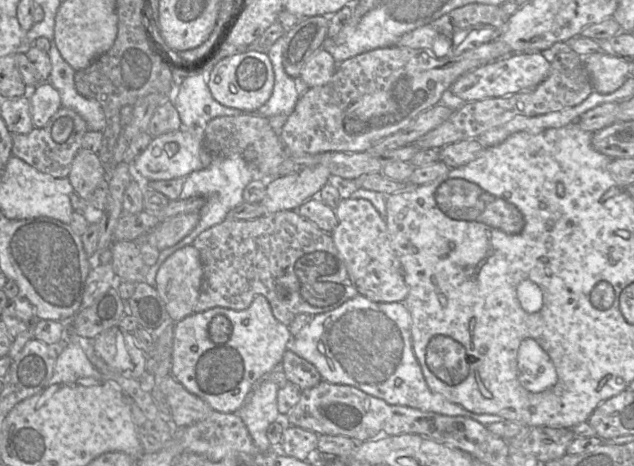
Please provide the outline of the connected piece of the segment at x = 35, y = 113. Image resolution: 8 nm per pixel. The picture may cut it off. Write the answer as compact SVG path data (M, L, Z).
M47 81L29 88L27 95L34 128L44 127L49 119L62 107L58 91Z

